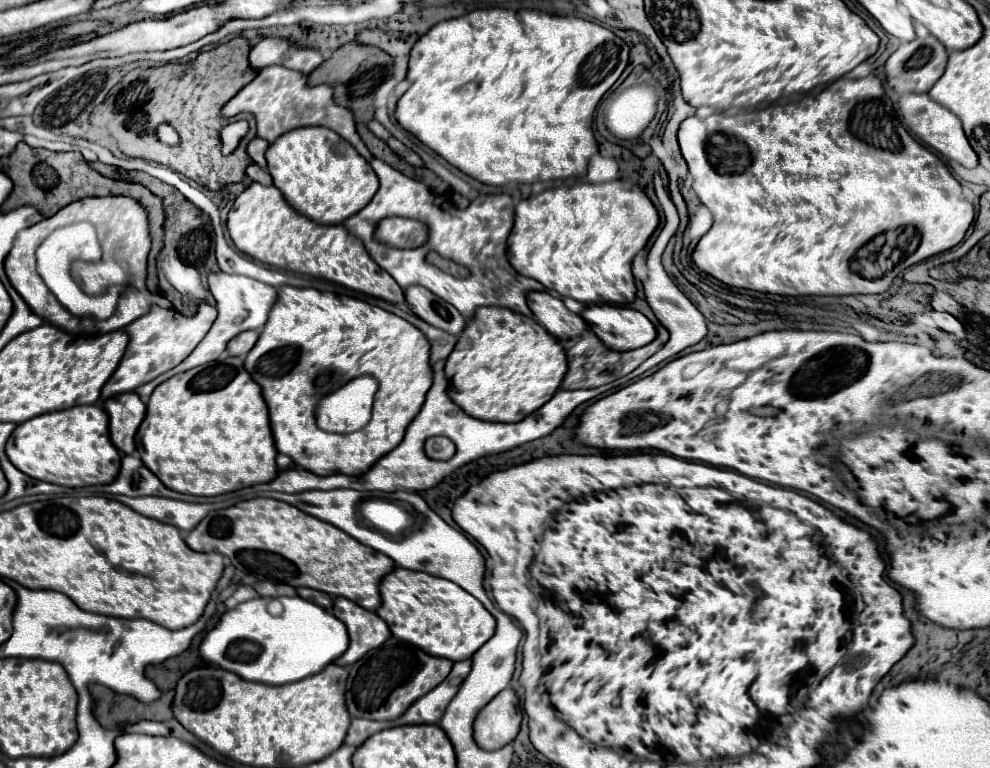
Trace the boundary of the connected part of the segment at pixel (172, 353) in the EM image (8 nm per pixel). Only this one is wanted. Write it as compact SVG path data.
M200 302L198 312L192 318L186 318L184 314L180 314L176 310L164 310L164 308L154 306L148 314L144 314L142 318L128 324L124 328L124 332L130 336L126 354L124 354L120 366L116 368L116 372L104 384L102 400L108 400L108 398L112 398L116 394L124 394L124 392L134 392L138 386L154 380L156 376L172 370L174 366L178 366L208 334L214 320L216 320L216 308L206 302Z

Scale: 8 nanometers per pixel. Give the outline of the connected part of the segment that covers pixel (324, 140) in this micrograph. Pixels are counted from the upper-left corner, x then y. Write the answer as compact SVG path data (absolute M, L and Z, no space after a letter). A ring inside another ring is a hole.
M310 126L282 134L266 150L268 172L294 210L318 224L342 224L362 210L378 192L372 166L330 128Z

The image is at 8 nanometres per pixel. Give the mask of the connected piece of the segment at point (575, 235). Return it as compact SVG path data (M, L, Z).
M614 180L604 184L574 184L542 190L540 194L522 200L516 206L514 228L508 236L508 260L512 268L528 278L538 280L548 290L556 290L560 296L570 296L584 304L630 304L636 298L636 284L630 270L632 258L642 250L658 228L658 210L634 182Z

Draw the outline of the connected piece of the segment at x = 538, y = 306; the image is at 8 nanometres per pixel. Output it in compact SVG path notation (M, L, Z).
M528 292L526 300L536 320L558 340L576 338L588 328L582 316L570 312L560 298L554 298L548 292Z

